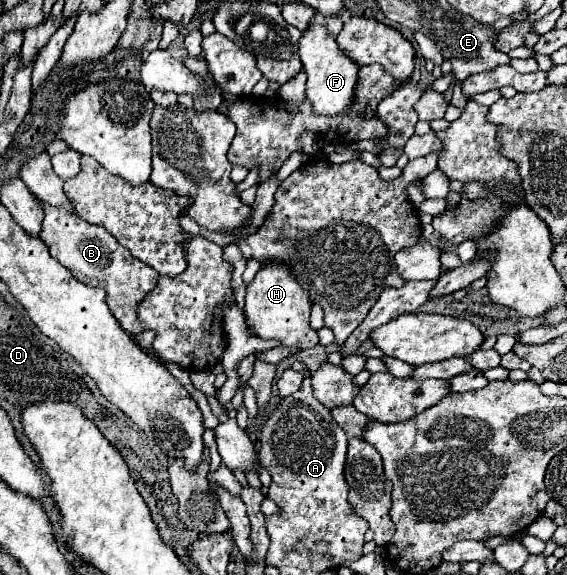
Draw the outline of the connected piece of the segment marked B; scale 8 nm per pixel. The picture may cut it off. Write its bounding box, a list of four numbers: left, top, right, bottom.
[40,205,158,335]

